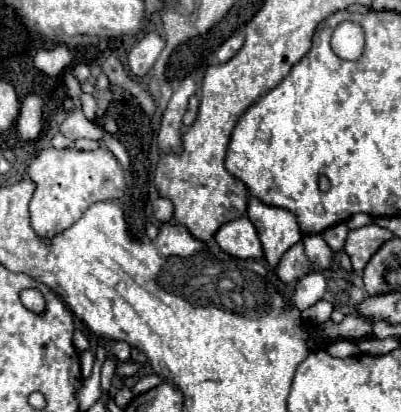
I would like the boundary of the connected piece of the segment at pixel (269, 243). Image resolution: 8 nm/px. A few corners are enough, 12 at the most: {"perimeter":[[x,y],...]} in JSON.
{"perimeter":[[251,196],[247,216],[273,268],[301,240],[297,216]]}

